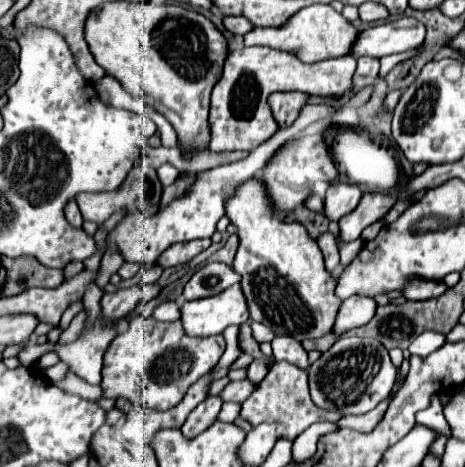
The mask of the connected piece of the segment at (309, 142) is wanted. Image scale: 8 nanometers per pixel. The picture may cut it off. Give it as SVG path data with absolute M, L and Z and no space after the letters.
M305 136L297 142L285 144L269 162L269 166L265 168L263 180L267 184L273 208L277 210L279 216L287 216L291 210L299 208L305 204L307 196L311 194L309 184L323 180L323 182L333 182L339 178L337 168L333 166L333 158L327 150L327 144L323 140L323 136Z

